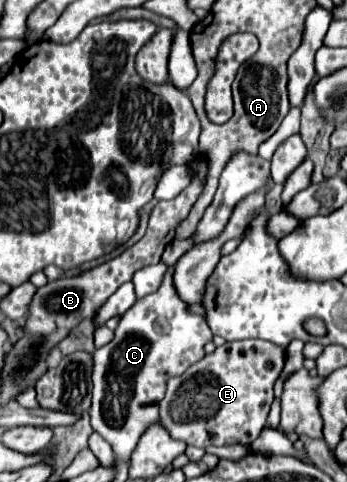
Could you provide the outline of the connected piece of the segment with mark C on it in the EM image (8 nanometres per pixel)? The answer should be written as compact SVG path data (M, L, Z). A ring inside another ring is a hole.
M173 268L165 274L161 288L135 302L115 328L115 338L93 352L93 404L91 426L129 464L139 436L147 424L157 420L159 402L165 396L167 380L183 374L191 364L203 358L203 346L213 340L203 316L187 312L185 302L177 296L171 280Z

